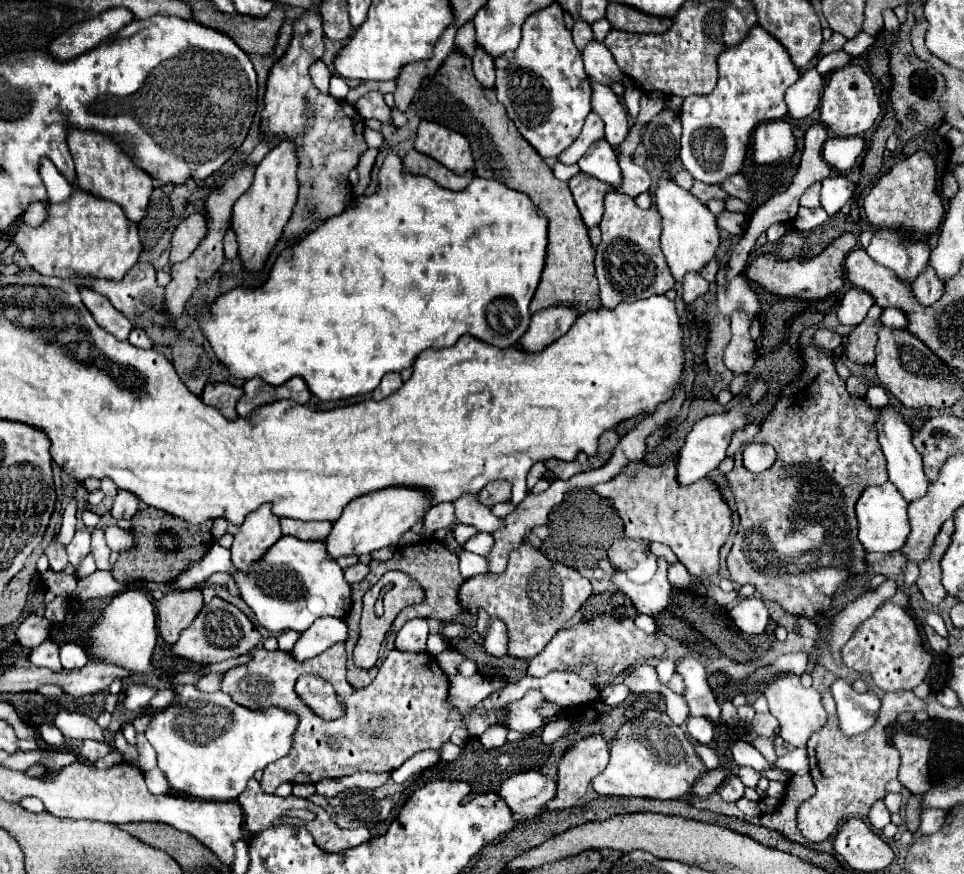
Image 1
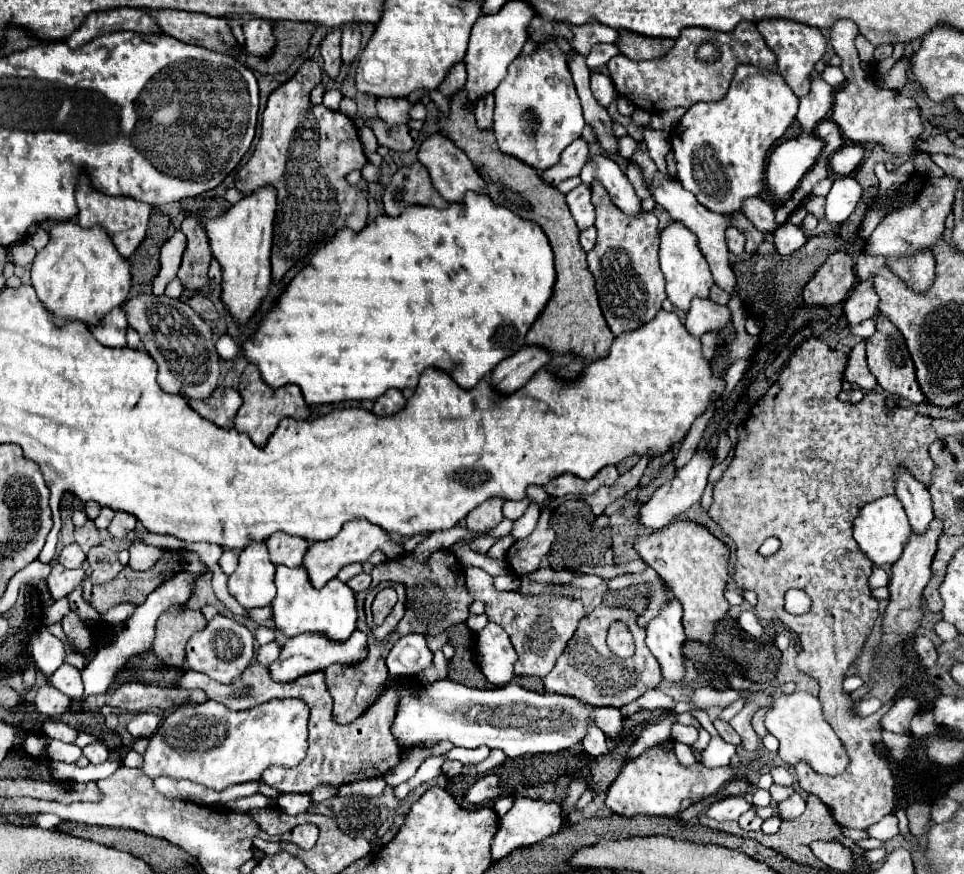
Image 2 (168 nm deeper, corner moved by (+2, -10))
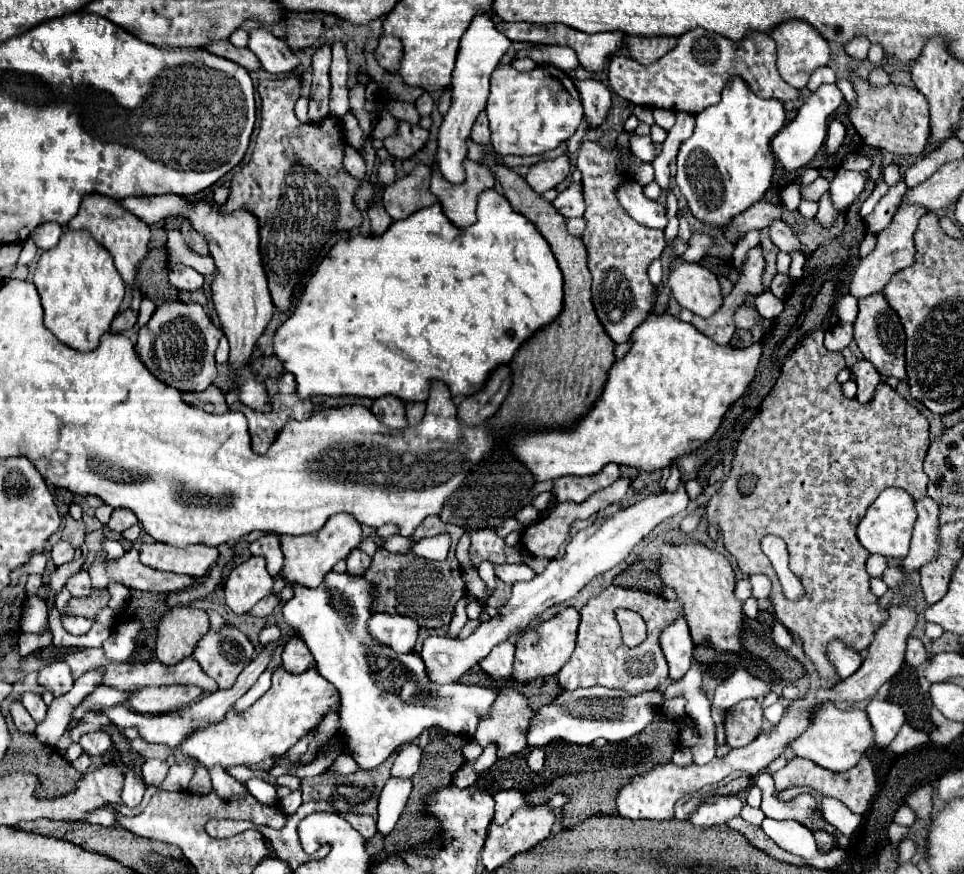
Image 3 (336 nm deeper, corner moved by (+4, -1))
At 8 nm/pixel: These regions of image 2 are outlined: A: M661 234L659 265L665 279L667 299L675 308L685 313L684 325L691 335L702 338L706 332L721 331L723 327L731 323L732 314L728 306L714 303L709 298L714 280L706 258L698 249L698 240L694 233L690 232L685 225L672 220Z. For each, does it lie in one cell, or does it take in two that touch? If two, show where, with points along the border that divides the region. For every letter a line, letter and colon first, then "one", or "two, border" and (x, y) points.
A: two, border (708, 298), (696, 297), (690, 303), (690, 308), (686, 314)

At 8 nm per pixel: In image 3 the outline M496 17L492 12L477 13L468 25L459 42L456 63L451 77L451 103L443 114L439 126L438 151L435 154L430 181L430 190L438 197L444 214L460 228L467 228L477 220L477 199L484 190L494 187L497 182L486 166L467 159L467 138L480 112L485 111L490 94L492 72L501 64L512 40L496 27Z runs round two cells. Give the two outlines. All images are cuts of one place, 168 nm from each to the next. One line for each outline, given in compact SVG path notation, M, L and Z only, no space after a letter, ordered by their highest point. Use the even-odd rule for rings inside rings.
M492 12L477 13L459 42L451 77L451 103L443 114L443 121L439 126L438 151L435 154L435 163L432 165L433 168L439 169L442 177L450 183L458 184L465 180L463 161L467 159L467 138L471 137L471 128L476 117L486 109L492 72L501 64L500 60L513 43L496 27L496 23L495 14Z
M470 159L463 161L465 180L454 184L442 177L439 169L432 170L430 190L438 197L444 214L460 228L467 228L477 220L477 199L484 190L497 182L486 166Z

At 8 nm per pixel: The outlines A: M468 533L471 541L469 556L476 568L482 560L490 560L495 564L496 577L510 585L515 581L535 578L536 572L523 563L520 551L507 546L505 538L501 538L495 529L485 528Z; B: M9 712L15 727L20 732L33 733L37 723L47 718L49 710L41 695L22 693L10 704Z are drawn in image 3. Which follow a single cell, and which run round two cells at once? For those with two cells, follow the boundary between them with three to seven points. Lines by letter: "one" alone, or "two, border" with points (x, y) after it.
A: two, border (522, 563), (510, 564), (503, 562), (495, 565)
B: two, border (17, 698), (27, 711), (36, 723)

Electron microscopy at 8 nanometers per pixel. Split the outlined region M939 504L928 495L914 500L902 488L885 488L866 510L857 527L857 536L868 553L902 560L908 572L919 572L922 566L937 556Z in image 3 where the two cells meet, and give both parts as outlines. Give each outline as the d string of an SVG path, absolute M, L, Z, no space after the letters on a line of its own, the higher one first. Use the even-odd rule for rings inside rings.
M885 488L866 510L857 527L857 536L868 553L902 560L908 555L917 515L915 500L902 488Z
M928 495L915 501L917 515L913 527L911 546L908 555L902 559L902 566L908 572L919 572L922 566L937 556L939 504Z

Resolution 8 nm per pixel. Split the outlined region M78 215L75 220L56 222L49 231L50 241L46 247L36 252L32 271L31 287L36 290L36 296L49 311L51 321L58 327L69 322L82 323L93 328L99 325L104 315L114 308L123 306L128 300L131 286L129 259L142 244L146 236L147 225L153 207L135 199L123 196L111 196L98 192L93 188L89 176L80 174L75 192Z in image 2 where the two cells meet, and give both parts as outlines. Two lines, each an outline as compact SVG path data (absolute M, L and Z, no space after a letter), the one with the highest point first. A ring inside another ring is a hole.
M84 174L79 176L75 200L79 210L76 218L78 225L83 228L98 225L105 229L121 258L129 260L146 236L147 225L153 207L129 197L111 196L98 192L98 190L93 188L89 176Z
M76 219L56 222L49 235L48 245L36 252L34 263L29 269L29 272L32 271L32 280L29 279L31 287L34 287L36 296L44 304L46 311L51 314L54 325L62 327L69 322L82 323L89 328L99 325L104 315L114 308L123 306L123 303L128 300L132 283L129 260L121 258L106 230L98 225L83 228L78 225Z

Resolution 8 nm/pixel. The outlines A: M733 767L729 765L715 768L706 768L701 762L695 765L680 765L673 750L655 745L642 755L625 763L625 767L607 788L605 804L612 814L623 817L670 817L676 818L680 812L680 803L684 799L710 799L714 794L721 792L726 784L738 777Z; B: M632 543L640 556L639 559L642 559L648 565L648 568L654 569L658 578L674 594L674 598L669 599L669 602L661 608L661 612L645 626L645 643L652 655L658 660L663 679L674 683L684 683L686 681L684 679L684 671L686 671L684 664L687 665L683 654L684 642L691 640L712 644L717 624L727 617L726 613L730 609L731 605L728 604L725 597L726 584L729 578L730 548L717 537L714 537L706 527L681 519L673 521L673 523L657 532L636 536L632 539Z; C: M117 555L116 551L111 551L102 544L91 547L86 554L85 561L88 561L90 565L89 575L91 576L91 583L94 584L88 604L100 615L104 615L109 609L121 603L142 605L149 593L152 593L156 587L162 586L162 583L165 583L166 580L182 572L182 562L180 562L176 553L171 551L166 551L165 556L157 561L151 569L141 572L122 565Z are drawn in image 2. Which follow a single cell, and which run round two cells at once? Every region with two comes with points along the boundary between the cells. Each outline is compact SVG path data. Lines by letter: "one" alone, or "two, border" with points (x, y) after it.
A: one
B: two, border (674, 598), (682, 607), (681, 623), (687, 639)
C: two, border (125, 567), (111, 580), (94, 584)

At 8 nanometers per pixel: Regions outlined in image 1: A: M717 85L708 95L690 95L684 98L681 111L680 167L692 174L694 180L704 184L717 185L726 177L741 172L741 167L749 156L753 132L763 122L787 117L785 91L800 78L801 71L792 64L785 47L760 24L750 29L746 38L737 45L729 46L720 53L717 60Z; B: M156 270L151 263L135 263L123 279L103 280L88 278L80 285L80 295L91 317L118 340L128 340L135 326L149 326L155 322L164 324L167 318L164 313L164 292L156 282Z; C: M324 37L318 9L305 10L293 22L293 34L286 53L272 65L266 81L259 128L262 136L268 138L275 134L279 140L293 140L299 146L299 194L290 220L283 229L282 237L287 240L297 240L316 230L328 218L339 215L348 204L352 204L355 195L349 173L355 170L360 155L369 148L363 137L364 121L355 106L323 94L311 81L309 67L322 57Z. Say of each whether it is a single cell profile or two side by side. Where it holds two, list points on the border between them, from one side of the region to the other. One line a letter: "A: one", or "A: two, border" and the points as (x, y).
A: one
B: two, border (84, 284), (102, 294), (134, 326)
C: one

